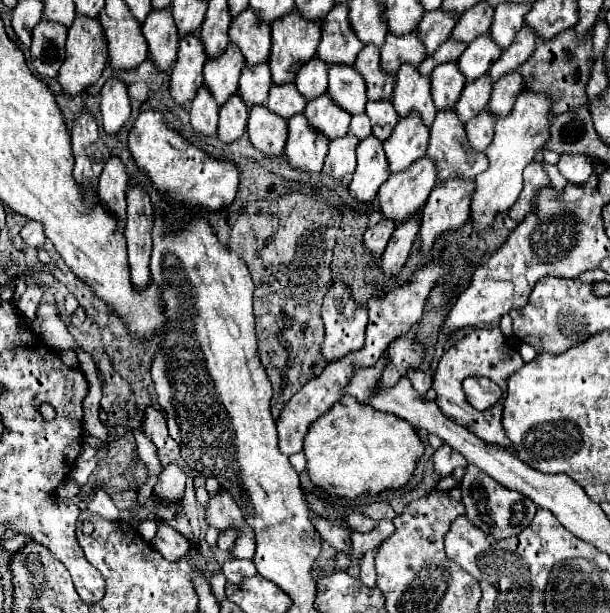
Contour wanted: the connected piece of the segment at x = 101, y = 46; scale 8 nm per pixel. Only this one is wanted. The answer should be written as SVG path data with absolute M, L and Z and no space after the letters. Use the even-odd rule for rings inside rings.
M77 16L73 26L67 30L65 62L61 64L61 70L57 76L57 80L63 88L63 94L67 98L73 98L73 96L81 94L85 88L93 86L99 80L105 64L107 64L107 42L103 38L103 28L99 26L99 20Z

